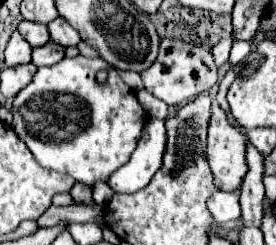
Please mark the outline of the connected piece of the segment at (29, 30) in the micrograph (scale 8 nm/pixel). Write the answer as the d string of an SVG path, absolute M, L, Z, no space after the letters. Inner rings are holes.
M22 20L22 22L18 24L18 32L20 32L20 34L26 38L26 42L32 44L34 48L36 48L36 46L42 46L42 44L46 44L46 42L50 40L48 28L46 28L44 24L38 24L38 22L26 22L26 20Z

